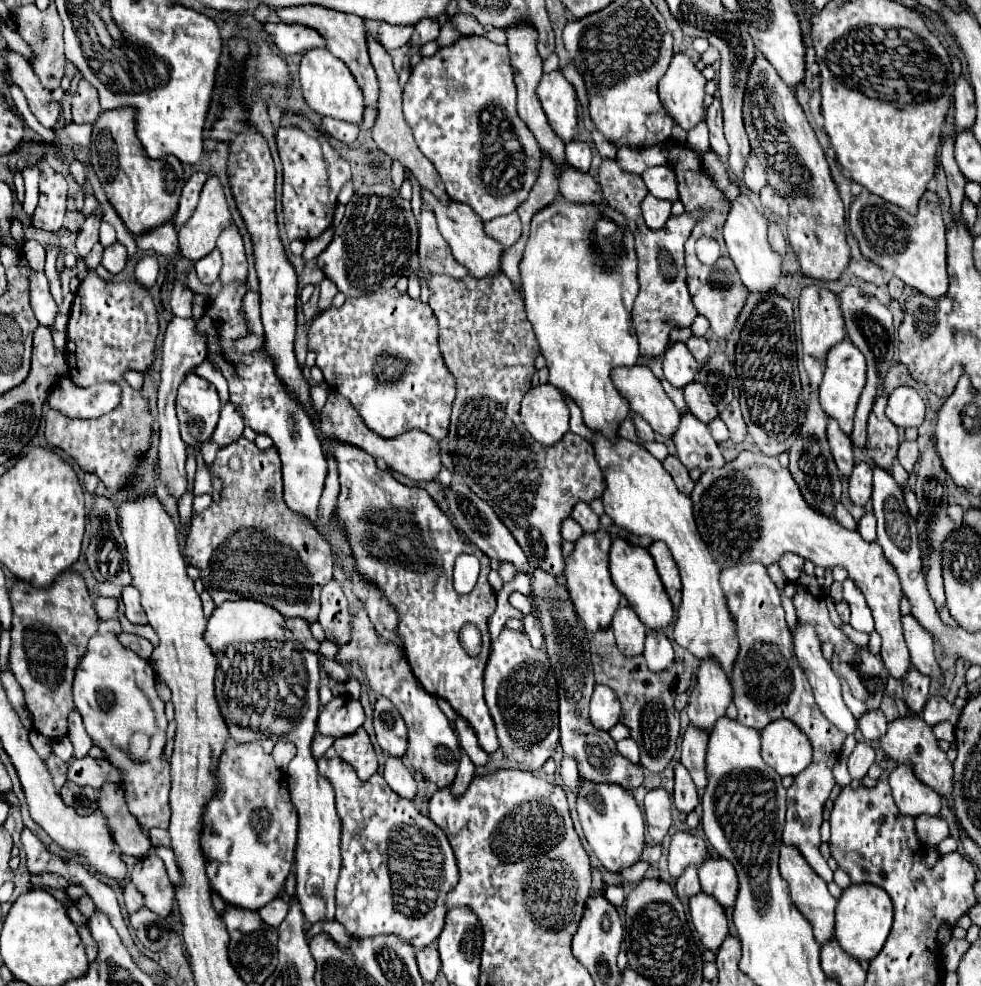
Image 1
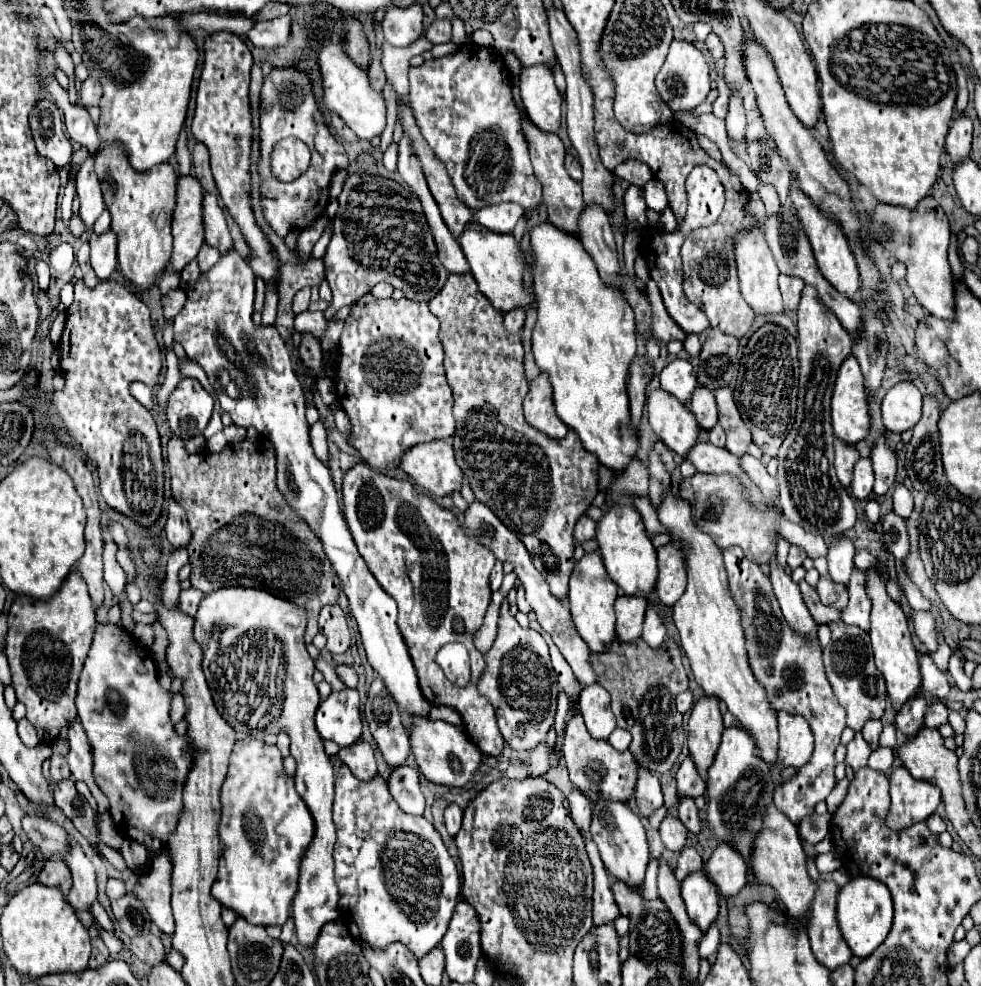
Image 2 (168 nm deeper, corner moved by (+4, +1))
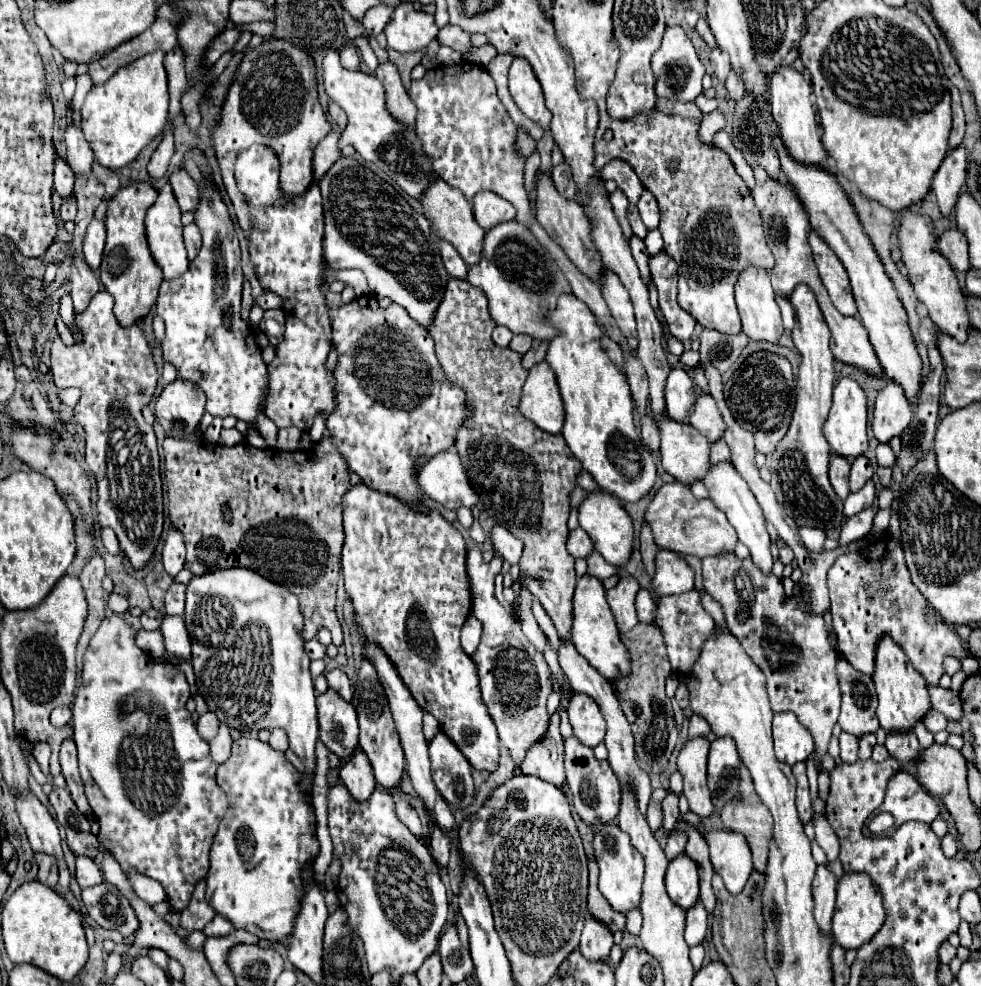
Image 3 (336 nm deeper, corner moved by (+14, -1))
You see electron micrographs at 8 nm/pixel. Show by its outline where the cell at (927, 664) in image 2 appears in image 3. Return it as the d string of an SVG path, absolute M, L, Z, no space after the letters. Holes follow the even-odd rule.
M928 686L928 694L930 694L932 708L940 710L950 720L960 720L962 704L960 704L960 698L958 696L954 696L950 690L940 688L940 686L936 686L936 688Z

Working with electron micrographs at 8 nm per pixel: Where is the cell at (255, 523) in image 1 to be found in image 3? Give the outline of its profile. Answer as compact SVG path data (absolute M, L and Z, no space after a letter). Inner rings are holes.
M166 438L164 470L168 486L168 510L172 524L186 536L186 564L192 576L214 572L216 568L248 568L274 584L284 584L300 600L304 616L304 642L316 636L320 626L332 632L336 646L342 644L342 628L336 618L336 582L340 572L340 550L344 542L342 530L342 496L350 488L348 466L332 446L330 438L322 438L310 450L282 452L276 448L254 448L246 440L236 446L210 444L202 438Z

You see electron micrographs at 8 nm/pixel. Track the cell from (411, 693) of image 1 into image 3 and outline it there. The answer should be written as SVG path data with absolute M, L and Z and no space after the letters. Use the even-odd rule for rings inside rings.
M438 732L428 742L430 764L432 764L432 780L442 794L442 798L456 808L464 808L474 798L474 782L472 782L472 766L466 762L464 754L444 736Z

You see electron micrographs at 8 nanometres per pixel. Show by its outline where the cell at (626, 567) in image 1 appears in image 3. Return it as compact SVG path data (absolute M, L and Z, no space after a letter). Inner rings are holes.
M588 494L588 498L578 508L580 512L580 528L588 532L594 550L604 556L604 560L616 568L622 568L630 562L632 550L634 550L634 524L630 514L624 510L620 500L616 500L612 494Z

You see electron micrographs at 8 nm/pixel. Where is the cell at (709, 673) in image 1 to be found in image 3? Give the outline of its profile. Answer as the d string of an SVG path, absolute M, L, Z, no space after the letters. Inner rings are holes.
M704 736L690 738L678 754L678 772L684 778L682 794L688 798L690 810L698 816L710 816L714 812L710 790L706 786L706 758L710 742Z

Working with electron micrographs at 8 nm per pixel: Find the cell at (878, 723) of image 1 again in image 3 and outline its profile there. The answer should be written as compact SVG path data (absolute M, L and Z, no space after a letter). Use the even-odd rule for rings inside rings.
M868 734L868 736L862 736L860 738L860 758L862 760L868 760L870 758L874 744L876 744L876 736L874 734Z

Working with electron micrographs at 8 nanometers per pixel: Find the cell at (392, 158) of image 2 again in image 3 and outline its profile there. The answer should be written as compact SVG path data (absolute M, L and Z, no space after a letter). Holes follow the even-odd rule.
M336 50L326 54L322 68L326 96L336 102L348 116L348 126L346 132L340 136L340 144L352 144L364 160L376 164L382 172L396 180L404 192L420 198L436 176L432 170L432 162L428 160L428 156L424 156L418 136L410 128L394 122L394 118L386 112L384 86L380 84L380 80L374 74L362 70L346 70L340 64L340 56Z

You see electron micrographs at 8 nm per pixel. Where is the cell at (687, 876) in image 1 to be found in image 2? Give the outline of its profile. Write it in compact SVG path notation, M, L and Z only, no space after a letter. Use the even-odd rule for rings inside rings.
M684 848L680 852L680 858L678 858L678 864L676 864L676 878L682 882L682 876L694 872L694 870L700 870L702 868L702 858L700 858L700 852L696 848Z

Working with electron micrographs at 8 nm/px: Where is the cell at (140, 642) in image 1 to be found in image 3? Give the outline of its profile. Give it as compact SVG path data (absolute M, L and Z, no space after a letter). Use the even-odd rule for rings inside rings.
M138 630L136 632L136 646L140 650L144 650L148 656L152 658L166 658L170 662L178 662L174 658L168 658L166 652L164 652L164 644L162 644L162 634L156 630L156 632L148 632L148 630Z

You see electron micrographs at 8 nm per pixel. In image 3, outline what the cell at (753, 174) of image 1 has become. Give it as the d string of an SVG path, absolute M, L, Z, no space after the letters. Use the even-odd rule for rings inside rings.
M716 48L716 50L712 50L710 60L712 60L712 74L718 78L720 84L724 84L728 78L728 72L730 72L728 54L724 54L720 48Z

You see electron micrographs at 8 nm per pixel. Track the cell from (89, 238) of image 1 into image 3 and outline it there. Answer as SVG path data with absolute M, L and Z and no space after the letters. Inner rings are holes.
M74 124L68 126L64 140L66 140L66 162L70 170L80 178L88 178L92 172L94 156L92 156L92 148L82 136L82 130L76 128Z

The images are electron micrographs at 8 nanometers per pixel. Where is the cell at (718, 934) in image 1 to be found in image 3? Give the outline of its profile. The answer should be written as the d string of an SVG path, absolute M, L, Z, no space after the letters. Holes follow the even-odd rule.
M686 854L670 862L666 872L666 892L670 900L684 910L690 910L700 900L698 868Z

